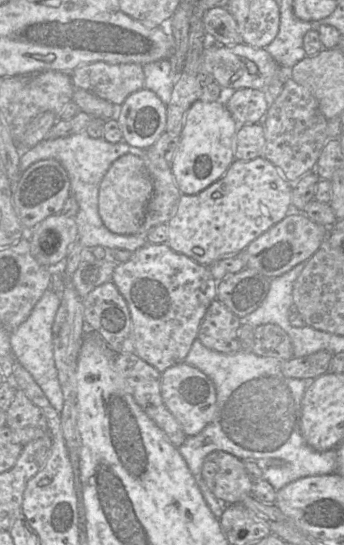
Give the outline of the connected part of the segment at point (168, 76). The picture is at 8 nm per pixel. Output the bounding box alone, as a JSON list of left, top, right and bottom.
[143,58,176,105]

